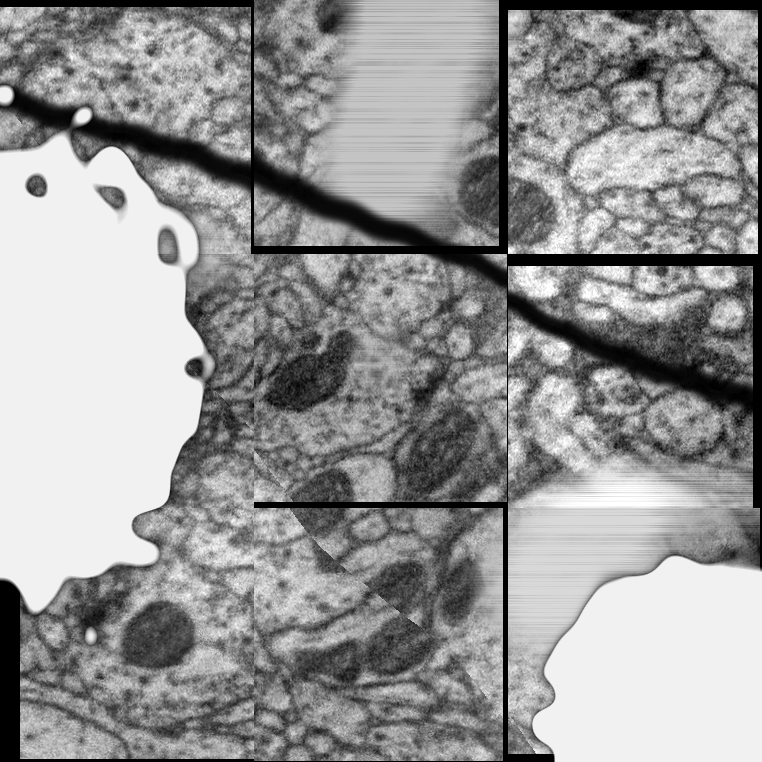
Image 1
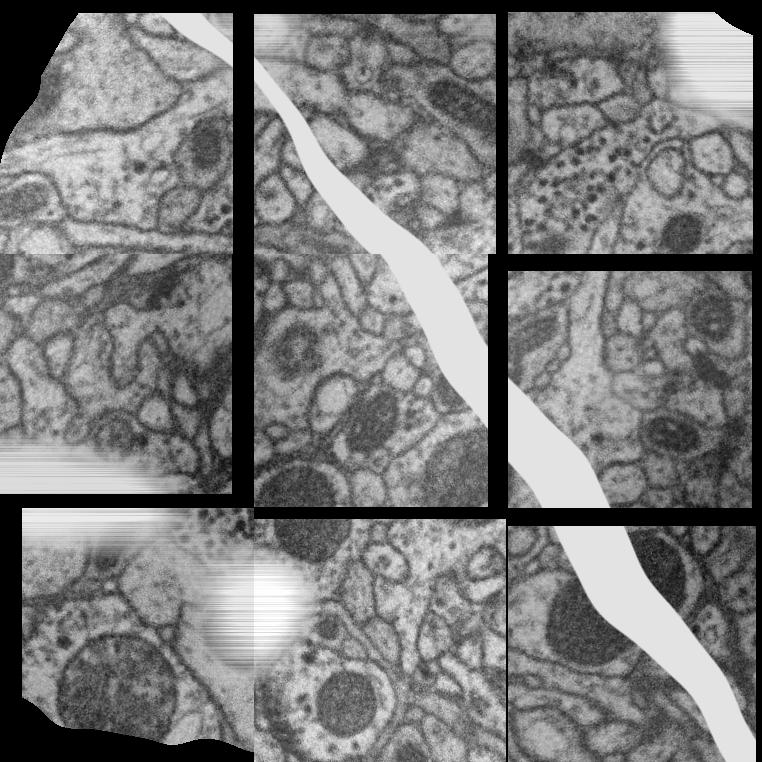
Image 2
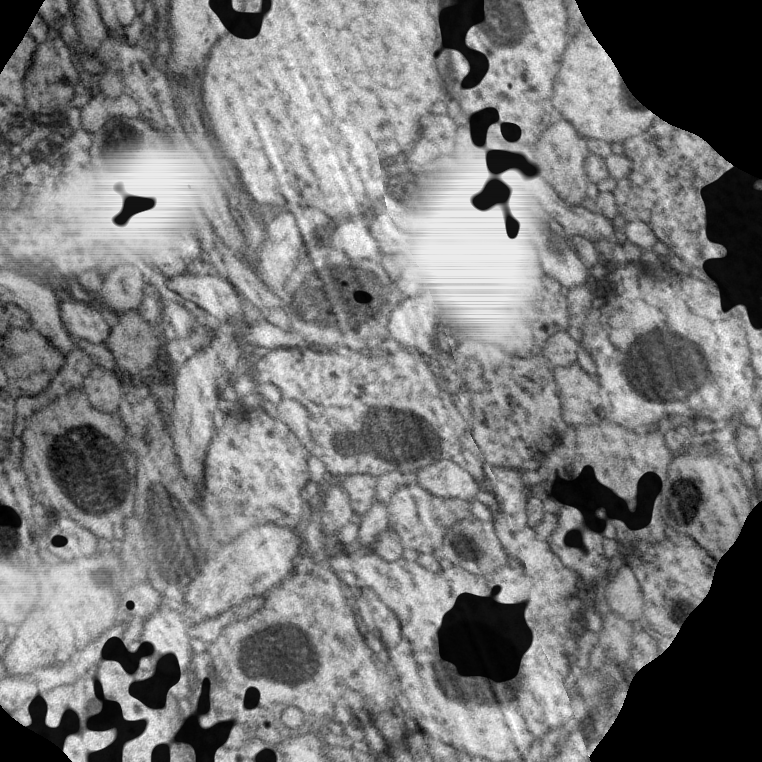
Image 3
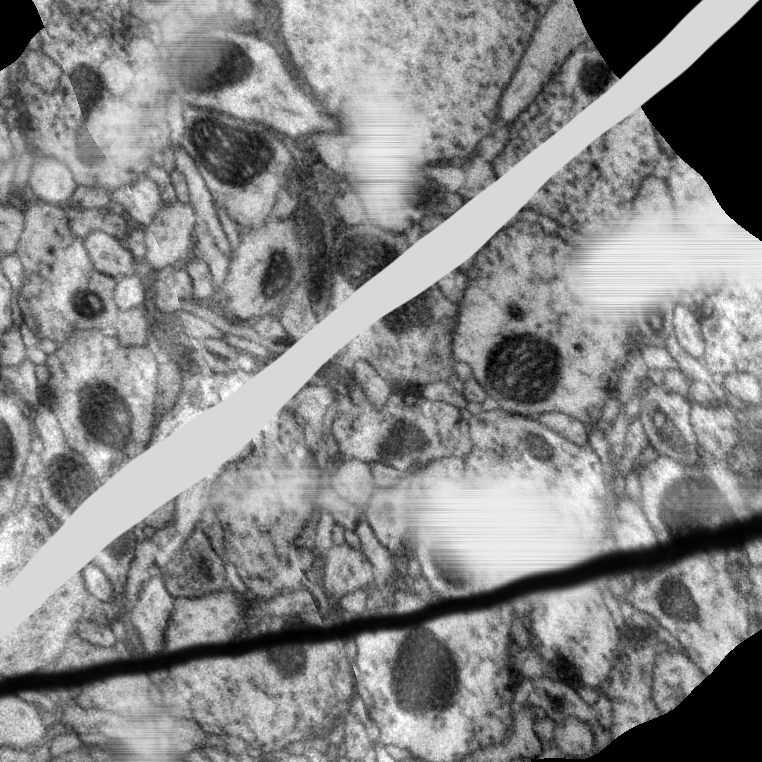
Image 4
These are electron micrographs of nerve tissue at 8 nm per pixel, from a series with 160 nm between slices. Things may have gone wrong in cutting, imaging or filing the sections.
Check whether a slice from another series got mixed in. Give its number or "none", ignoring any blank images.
2

